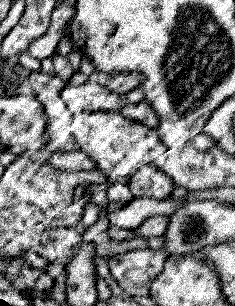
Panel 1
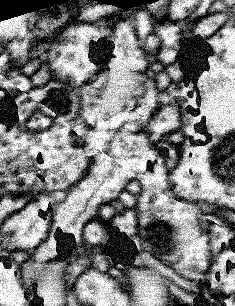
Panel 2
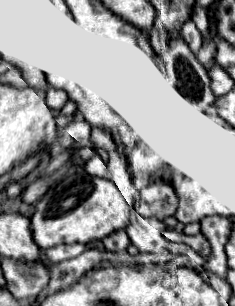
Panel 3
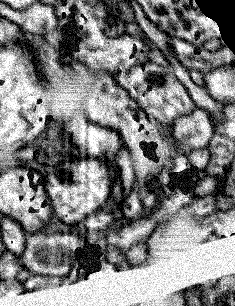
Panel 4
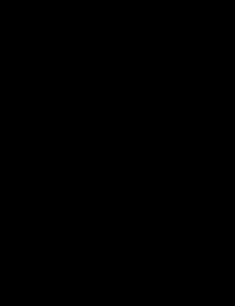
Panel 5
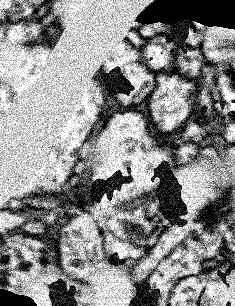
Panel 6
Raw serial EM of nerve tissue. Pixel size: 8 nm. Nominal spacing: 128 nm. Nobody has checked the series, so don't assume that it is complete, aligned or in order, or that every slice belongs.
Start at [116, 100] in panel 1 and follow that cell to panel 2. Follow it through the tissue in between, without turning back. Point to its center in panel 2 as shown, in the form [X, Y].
[141, 95]

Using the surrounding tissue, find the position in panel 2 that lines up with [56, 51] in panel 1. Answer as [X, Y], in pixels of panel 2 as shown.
[166, 50]

